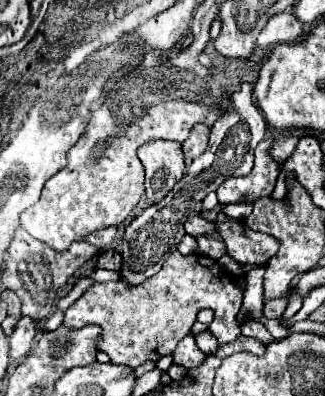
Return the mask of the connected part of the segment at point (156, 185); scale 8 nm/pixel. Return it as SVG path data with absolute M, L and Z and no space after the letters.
M149 141L143 145L137 155L145 167L145 195L151 203L161 201L173 185L183 177L185 161L181 153L181 143L177 141Z

